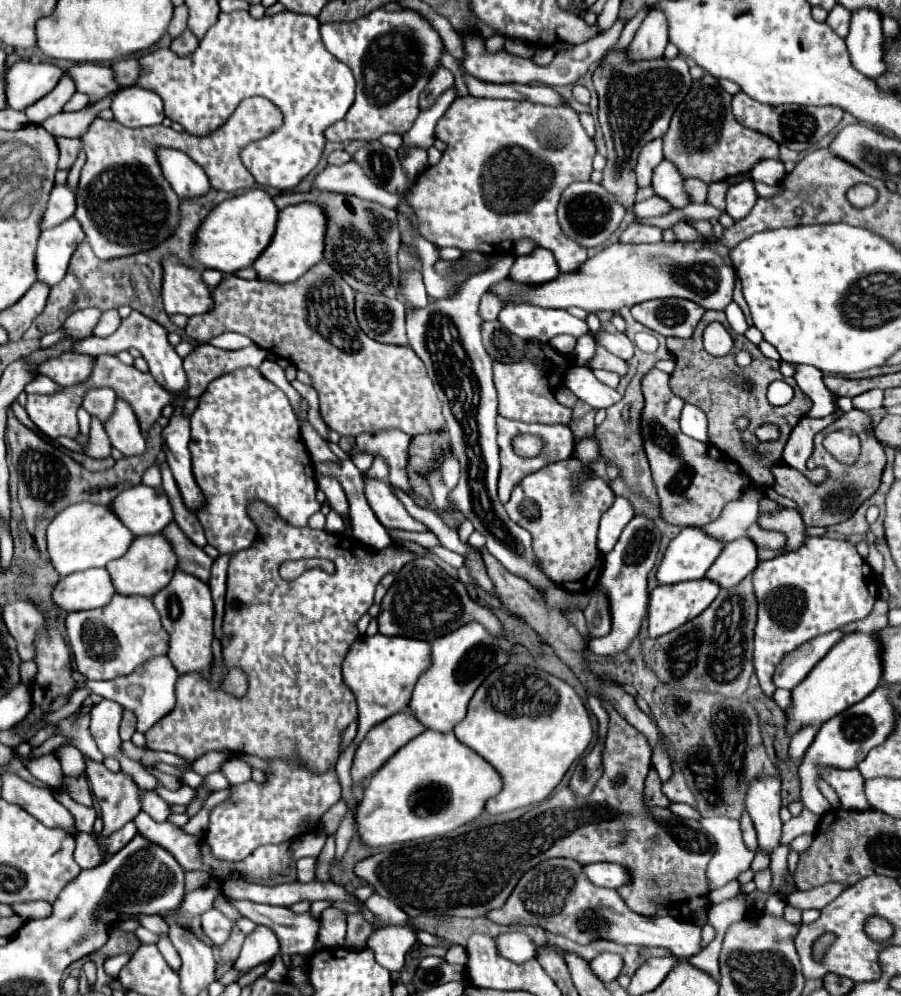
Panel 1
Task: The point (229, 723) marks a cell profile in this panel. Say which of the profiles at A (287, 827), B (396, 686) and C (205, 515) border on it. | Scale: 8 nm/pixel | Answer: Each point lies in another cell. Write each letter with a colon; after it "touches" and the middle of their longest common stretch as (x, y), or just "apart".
A: touches (302, 765)
B: touches (345, 681)
C: touches (255, 525)

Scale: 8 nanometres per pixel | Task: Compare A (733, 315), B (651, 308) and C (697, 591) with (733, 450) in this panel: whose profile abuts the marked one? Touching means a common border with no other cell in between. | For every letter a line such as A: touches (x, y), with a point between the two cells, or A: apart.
A: touches (729, 324)
B: touches (693, 331)
C: apart

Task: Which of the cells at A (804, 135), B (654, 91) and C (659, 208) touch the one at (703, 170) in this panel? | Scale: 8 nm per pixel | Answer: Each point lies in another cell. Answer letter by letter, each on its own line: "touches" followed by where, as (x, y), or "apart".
A: touches (750, 128)
B: touches (675, 109)
C: apart

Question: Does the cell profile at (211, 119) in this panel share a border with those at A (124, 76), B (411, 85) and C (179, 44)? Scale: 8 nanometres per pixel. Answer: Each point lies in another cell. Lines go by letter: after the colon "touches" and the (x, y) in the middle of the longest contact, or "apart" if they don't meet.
A: touches (140, 69)
B: touches (351, 72)
C: touches (184, 55)

